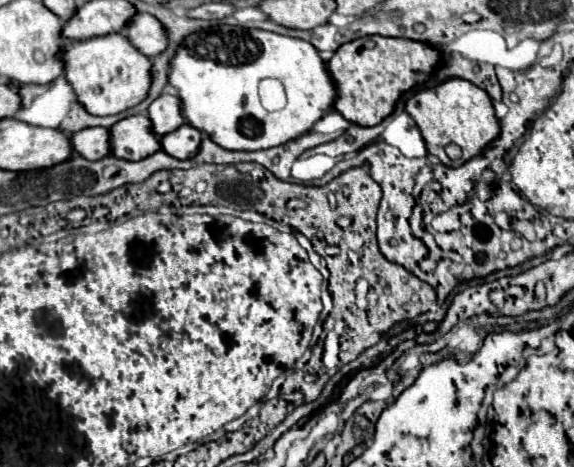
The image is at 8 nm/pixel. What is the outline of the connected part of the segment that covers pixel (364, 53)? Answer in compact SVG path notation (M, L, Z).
M365 36L343 44L327 64L337 84L335 110L359 126L375 126L395 110L401 94L423 84L443 64L443 54L427 42Z

